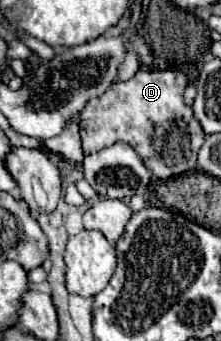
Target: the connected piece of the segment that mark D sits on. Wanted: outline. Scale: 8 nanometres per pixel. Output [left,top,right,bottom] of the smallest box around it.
[79,69,205,179]

